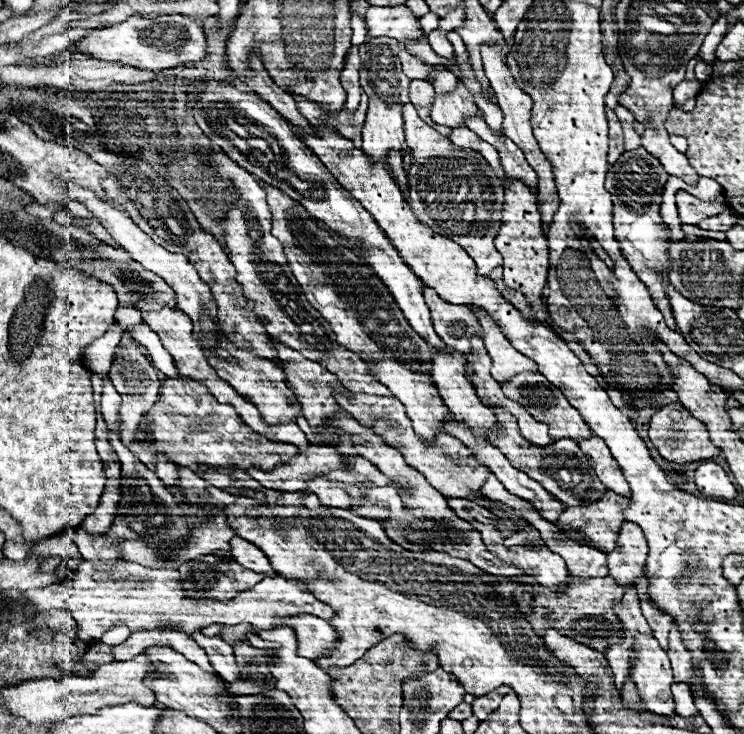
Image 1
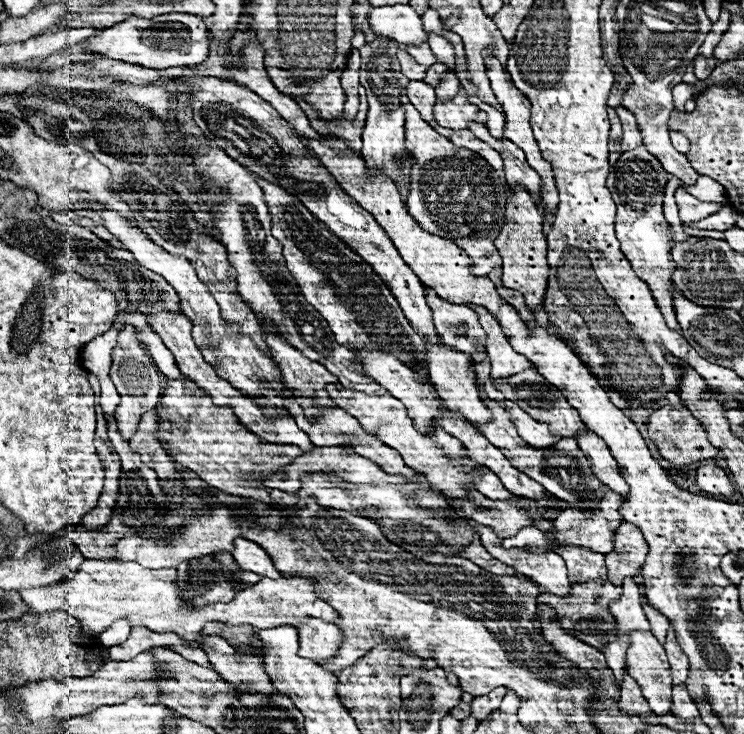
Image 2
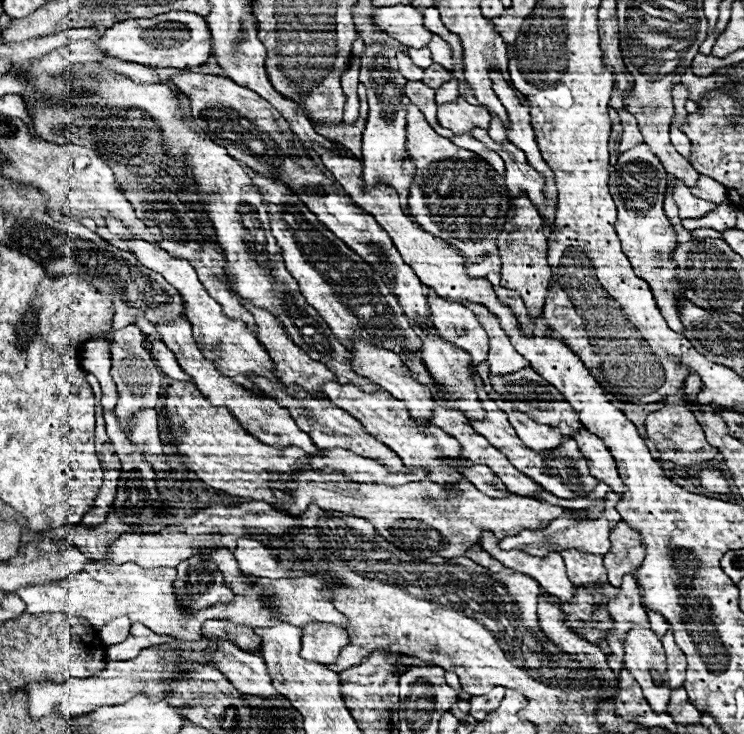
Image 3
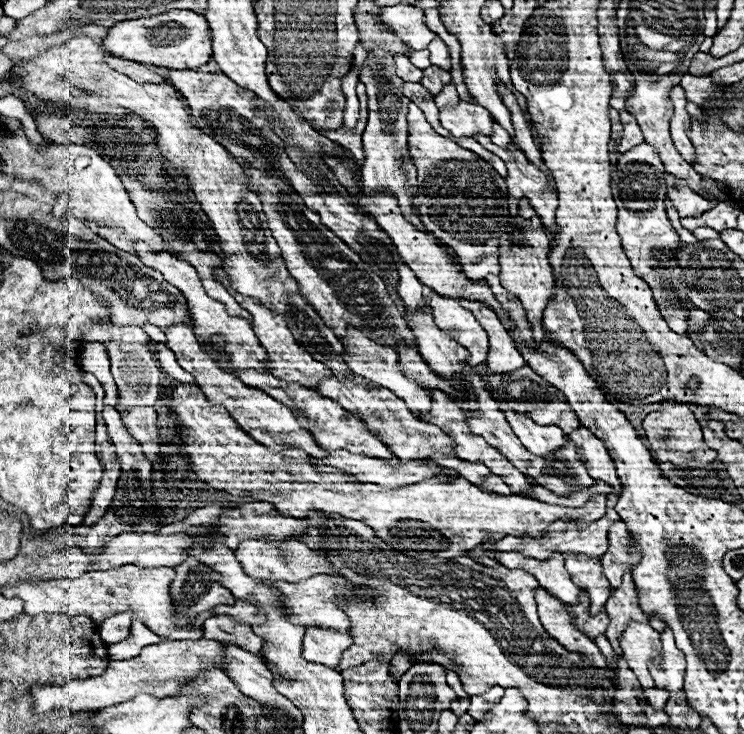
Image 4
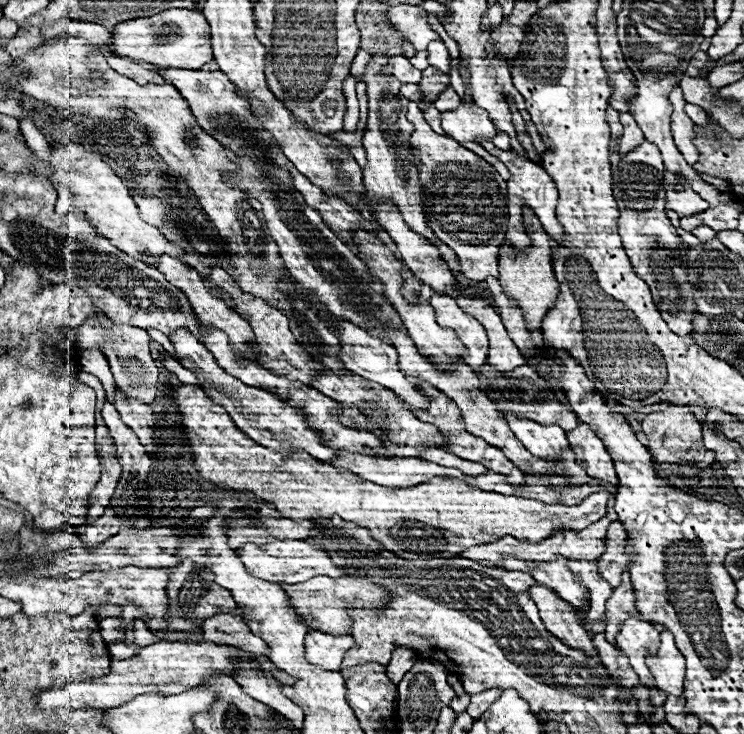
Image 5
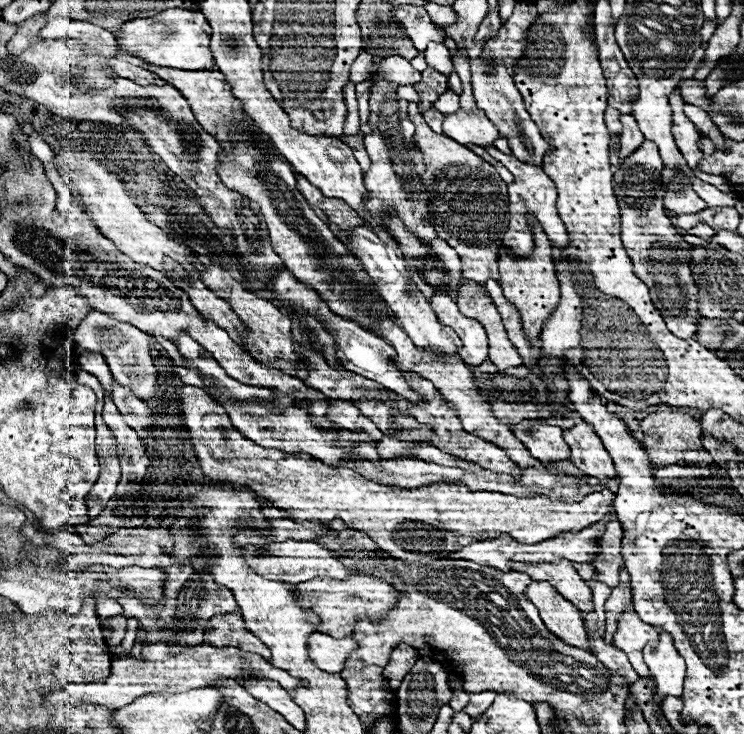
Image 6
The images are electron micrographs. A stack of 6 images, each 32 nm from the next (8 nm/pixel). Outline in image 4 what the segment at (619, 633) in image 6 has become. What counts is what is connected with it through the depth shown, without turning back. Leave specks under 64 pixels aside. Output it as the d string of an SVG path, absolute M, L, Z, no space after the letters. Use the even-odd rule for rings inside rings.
M630 620L620 636L620 648L624 652L624 658L628 660L628 666L638 676L648 702L656 710L662 710L668 700L668 694L662 692L662 688L654 688L654 680L648 670L650 668L648 662L658 660L660 656L660 650L662 650L660 634L650 624Z

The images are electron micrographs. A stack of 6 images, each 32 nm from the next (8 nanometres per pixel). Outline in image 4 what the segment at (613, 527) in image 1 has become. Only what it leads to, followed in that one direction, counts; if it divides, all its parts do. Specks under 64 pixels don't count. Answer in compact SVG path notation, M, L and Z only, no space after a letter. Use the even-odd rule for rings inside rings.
M610 494L610 500L606 502L606 516L602 516L602 520L596 520L594 524L588 524L586 528L570 528L570 524L554 524L554 528L550 528L550 536L544 536L540 542L538 540L522 540L522 538L512 538L512 536L504 536L502 540L498 540L492 548L486 548L482 544L478 544L476 548L468 550L466 556L486 556L496 560L496 552L518 552L526 558L534 558L534 560L550 560L552 554L560 552L560 554L578 554L578 556L588 556L588 558L598 558L602 556L602 552L606 552L608 544L606 544L606 532L610 528L610 524L614 524L614 520L620 520L620 516L614 510L618 496Z

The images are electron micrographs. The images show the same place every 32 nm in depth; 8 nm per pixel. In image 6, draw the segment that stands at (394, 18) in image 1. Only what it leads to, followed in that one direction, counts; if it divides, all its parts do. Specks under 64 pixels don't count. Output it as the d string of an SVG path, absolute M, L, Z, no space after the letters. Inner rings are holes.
M400 6L398 10L394 10L394 18L404 26L406 36L414 42L414 48L420 52L426 50L430 42L444 42L442 30L430 22L430 16L422 6Z

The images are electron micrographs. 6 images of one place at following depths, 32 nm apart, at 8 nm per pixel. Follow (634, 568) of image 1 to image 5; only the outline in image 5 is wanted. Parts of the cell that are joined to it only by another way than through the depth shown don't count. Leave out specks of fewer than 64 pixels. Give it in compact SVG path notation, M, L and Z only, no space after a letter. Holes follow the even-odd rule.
M620 522L610 524L606 538L604 538L606 550L596 560L602 580L606 580L612 588L620 584L620 574L626 570L626 564L628 564L626 554L624 554L624 540L626 540L624 526Z

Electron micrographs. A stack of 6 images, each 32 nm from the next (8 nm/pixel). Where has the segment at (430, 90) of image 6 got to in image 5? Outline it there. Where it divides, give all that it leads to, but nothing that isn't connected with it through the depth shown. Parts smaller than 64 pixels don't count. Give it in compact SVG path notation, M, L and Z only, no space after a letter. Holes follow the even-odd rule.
M424 70L422 72L422 80L418 84L418 88L422 90L422 98L424 104L432 104L450 84L450 76L440 72L440 70Z

